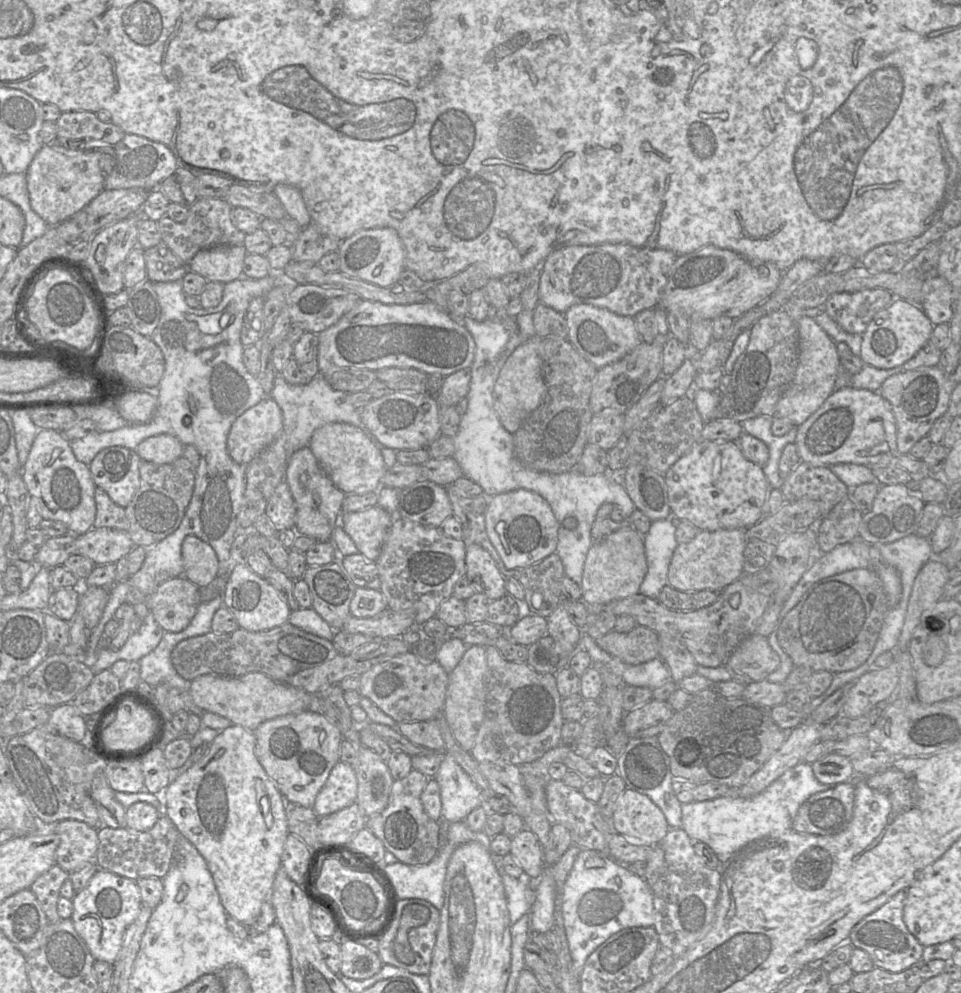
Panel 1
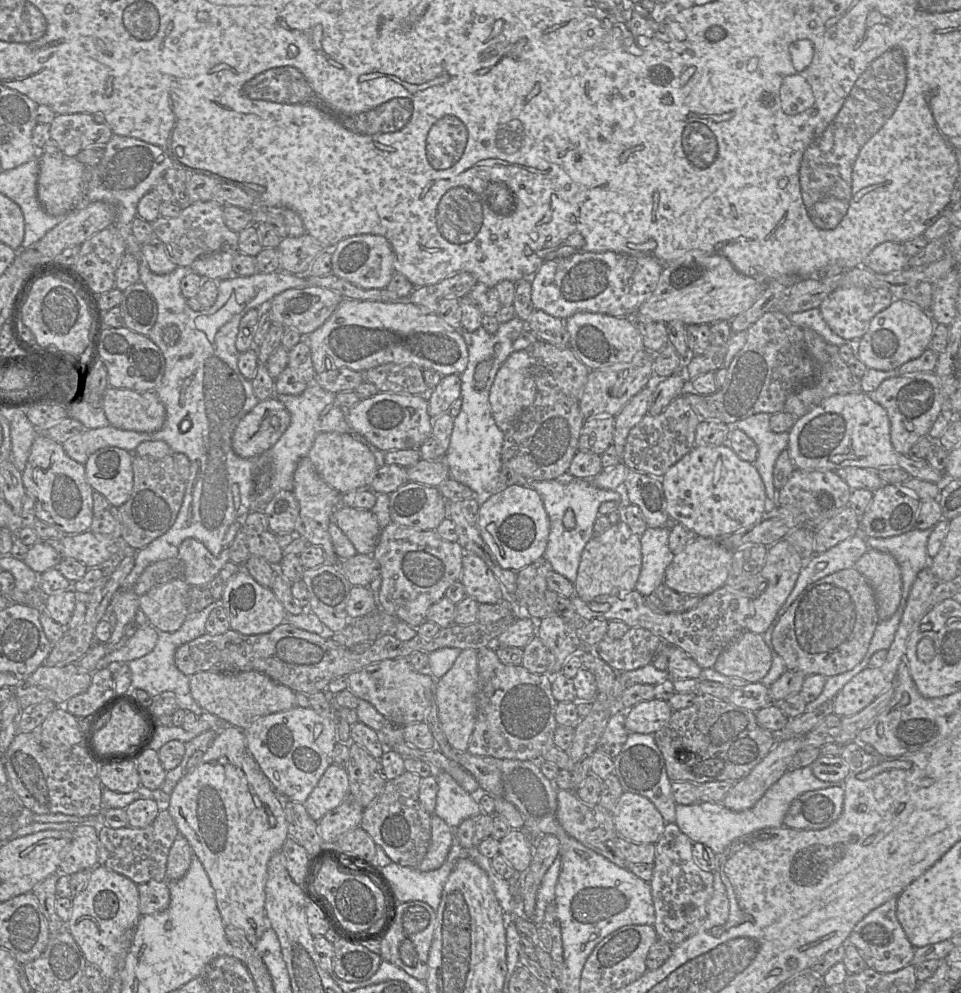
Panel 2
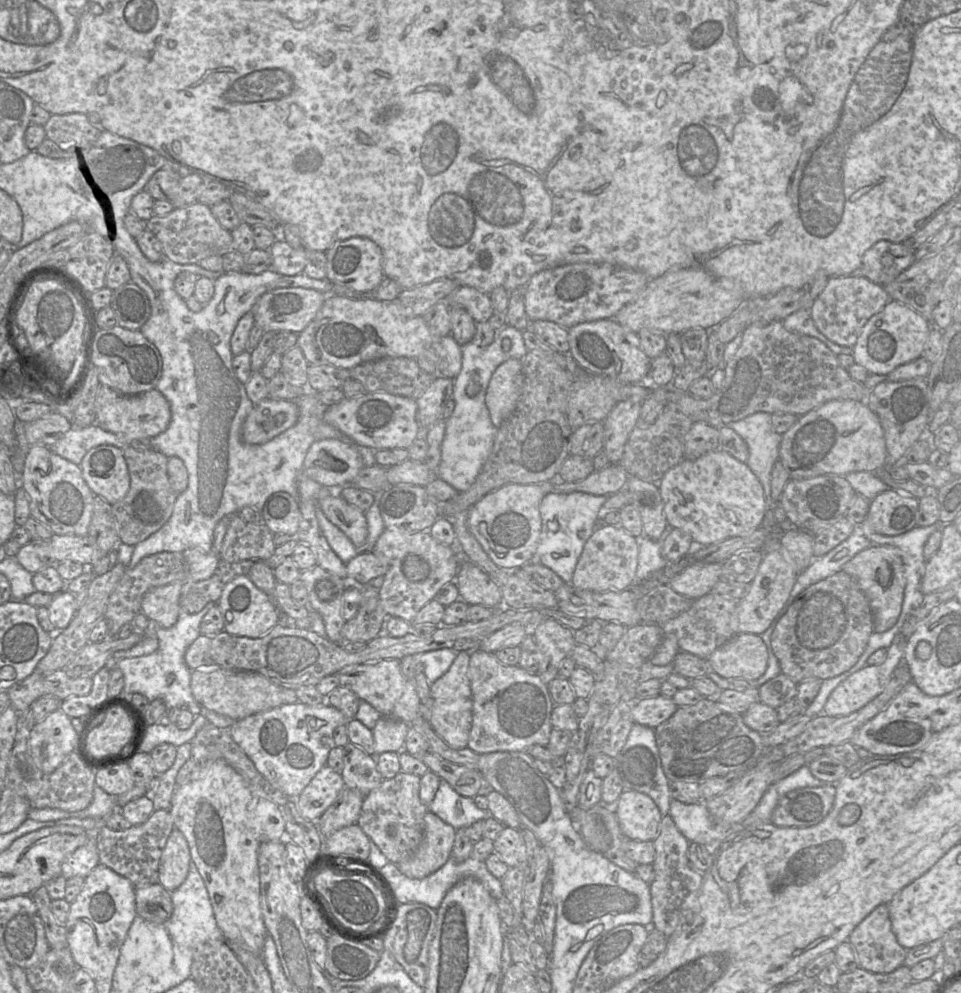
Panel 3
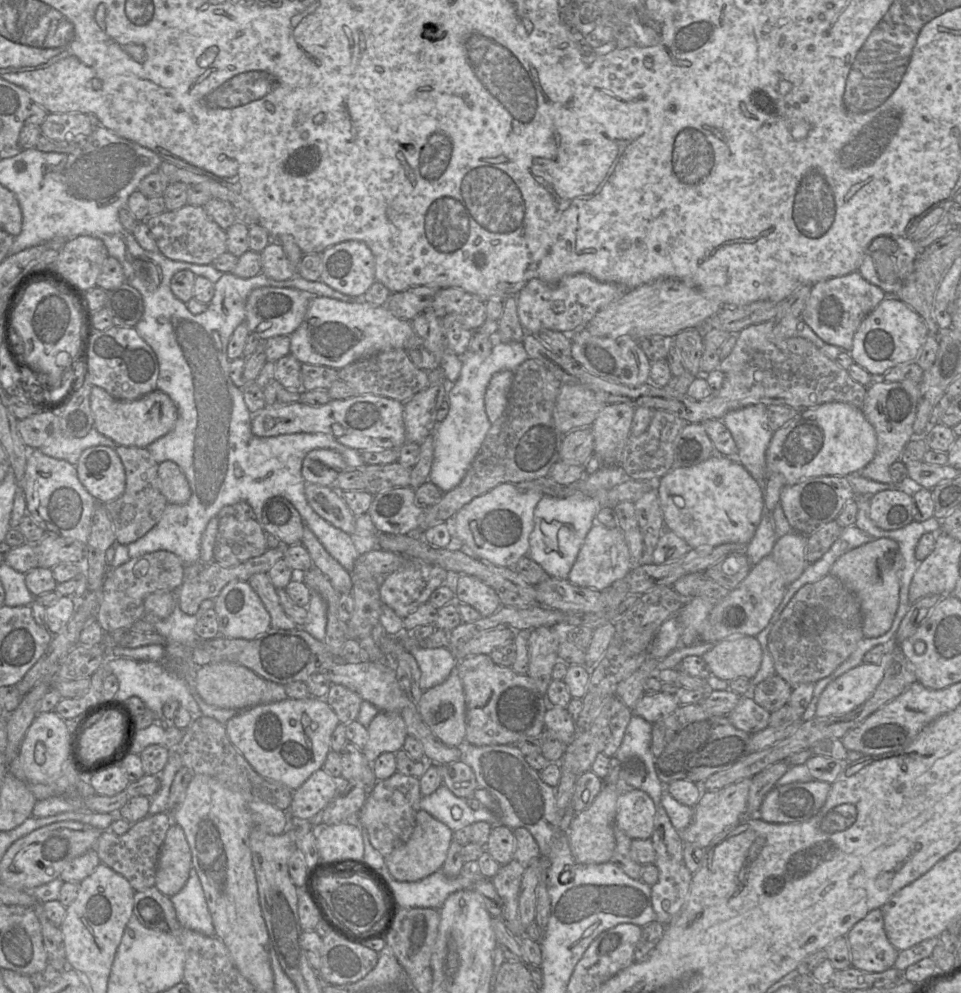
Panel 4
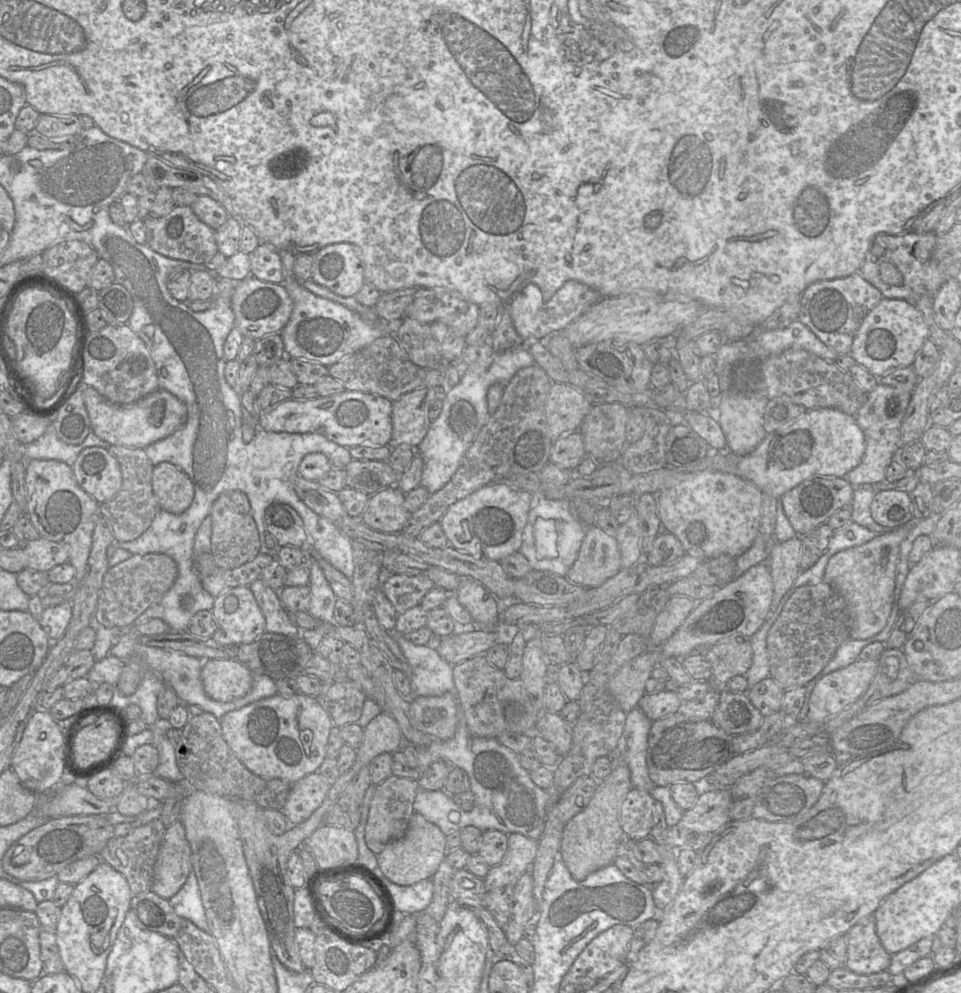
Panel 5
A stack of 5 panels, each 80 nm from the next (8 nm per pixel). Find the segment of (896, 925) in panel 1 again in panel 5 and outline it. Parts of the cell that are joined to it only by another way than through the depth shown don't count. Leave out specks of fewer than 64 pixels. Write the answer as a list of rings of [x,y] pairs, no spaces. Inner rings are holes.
[[[874,914],[859,920],[846,932],[847,959],[845,967],[857,974],[887,970],[891,955],[882,946],[876,933]]]

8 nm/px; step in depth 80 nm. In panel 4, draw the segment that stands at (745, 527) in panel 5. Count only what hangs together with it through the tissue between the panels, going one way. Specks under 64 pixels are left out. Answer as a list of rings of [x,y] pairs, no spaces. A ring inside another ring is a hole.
[[[714,454],[688,467],[676,467],[654,483],[665,525],[691,547],[747,544],[764,513],[763,487],[735,458]]]

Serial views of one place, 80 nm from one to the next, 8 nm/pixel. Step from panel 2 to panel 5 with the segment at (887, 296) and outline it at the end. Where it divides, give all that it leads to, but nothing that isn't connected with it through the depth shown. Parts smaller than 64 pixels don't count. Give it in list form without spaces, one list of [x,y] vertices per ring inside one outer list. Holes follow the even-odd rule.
[[[859,272],[845,278],[817,281],[801,295],[798,320],[838,355],[850,354],[862,320],[882,298],[882,293]]]

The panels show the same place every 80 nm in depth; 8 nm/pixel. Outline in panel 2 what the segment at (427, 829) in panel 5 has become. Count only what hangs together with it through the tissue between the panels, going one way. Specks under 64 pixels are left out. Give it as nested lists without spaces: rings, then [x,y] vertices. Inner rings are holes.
[[[431,815],[431,842],[425,857],[416,867],[419,871],[433,871],[444,864],[453,844],[454,830],[437,815]]]

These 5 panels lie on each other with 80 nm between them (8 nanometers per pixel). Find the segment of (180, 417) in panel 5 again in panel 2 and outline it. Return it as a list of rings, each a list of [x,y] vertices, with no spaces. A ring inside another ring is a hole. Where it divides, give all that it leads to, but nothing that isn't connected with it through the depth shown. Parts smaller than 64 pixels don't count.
[[[108,386],[101,407],[110,425],[123,430],[156,432],[166,420],[165,406],[156,391],[137,392]]]

